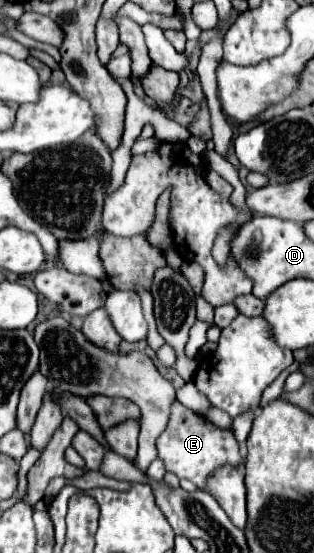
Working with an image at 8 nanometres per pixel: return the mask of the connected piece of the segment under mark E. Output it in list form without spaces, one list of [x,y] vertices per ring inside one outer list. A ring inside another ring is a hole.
[[[172,403],[172,413],[168,421],[168,429],[156,441],[158,457],[164,461],[168,473],[174,473],[178,479],[190,479],[202,491],[208,491],[208,479],[224,465],[240,467],[242,457],[238,451],[238,443],[232,431],[220,429],[206,421],[202,415],[190,411],[182,403]]]

